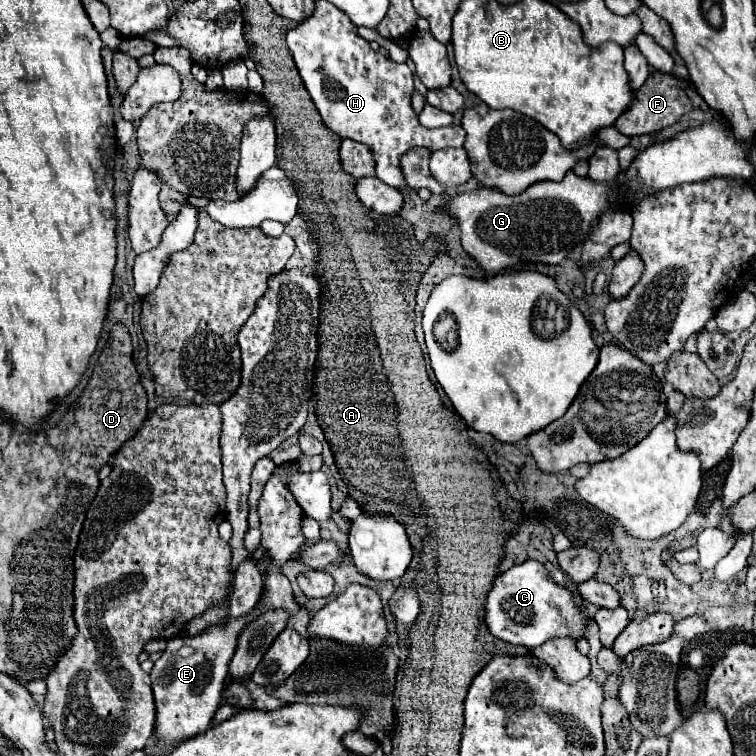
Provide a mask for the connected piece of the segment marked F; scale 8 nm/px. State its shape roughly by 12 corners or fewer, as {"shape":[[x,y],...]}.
{"shape":[[653,71],[615,121],[623,135],[655,133],[707,107],[693,83]]}

